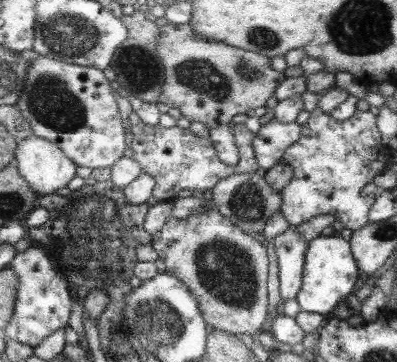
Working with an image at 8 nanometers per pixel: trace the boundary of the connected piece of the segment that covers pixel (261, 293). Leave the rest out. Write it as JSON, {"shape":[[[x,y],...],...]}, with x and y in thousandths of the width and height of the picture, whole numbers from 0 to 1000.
{"shape":[[[539,575],[511,591],[423,608],[378,652],[378,680],[416,732],[423,762],[446,765],[491,823],[516,890],[577,923],[642,920],[673,867],[673,707],[668,685],[627,657]]]}

